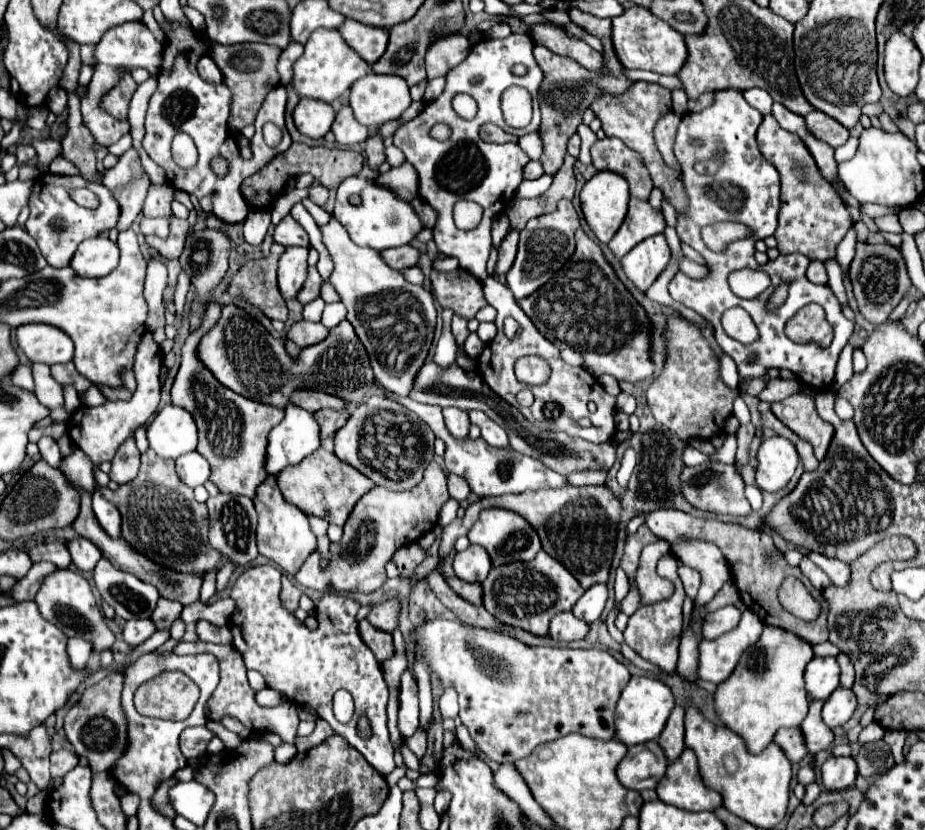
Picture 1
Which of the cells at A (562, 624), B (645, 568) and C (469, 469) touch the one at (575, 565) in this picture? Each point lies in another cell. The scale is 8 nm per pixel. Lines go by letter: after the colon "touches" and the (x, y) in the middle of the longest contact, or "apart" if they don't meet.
A: apart
B: apart
C: touches (524, 491)

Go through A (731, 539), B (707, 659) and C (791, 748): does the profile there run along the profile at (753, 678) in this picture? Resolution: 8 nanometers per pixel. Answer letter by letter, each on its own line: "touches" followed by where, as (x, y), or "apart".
A: touches (789, 632)
B: touches (742, 654)
C: touches (783, 727)

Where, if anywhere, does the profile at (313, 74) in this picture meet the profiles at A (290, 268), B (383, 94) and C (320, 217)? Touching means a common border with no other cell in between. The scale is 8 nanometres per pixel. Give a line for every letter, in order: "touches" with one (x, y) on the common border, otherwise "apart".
A: apart
B: touches (358, 79)
C: apart

